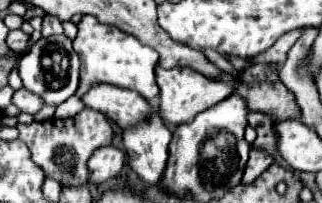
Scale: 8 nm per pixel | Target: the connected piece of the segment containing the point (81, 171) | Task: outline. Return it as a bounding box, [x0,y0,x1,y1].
[18,109,114,185]

